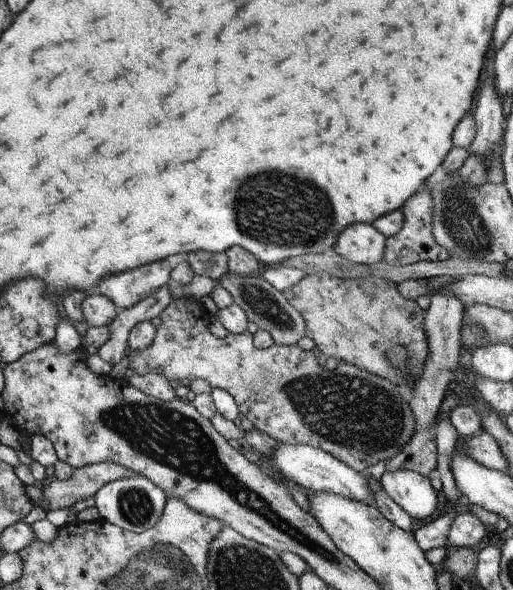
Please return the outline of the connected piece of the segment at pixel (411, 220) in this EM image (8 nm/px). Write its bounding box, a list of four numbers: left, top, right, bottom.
[385,183,451,266]

